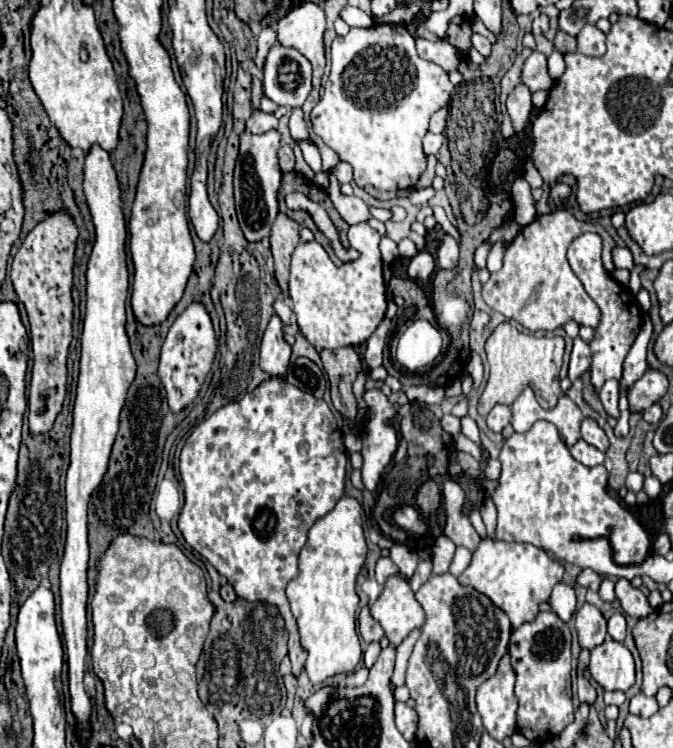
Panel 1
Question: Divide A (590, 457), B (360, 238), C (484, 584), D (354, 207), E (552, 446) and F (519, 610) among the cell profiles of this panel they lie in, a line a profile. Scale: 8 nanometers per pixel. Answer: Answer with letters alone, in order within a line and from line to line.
A
B
C F
D
E

